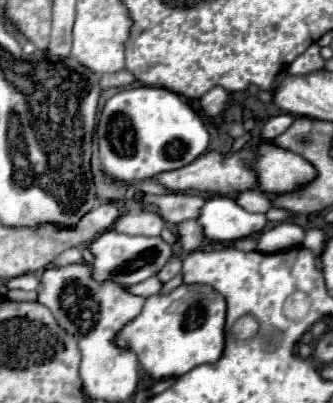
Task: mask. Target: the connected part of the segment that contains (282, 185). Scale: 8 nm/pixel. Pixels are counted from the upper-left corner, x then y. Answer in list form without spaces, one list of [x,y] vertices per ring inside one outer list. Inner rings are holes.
[[[259,139],[251,143],[251,147],[263,149],[263,157],[259,157],[259,185],[263,185],[267,193],[287,193],[287,189],[307,185],[307,181],[315,177],[315,167],[309,161],[287,153],[287,149],[279,149],[279,145],[271,145],[271,141]]]

